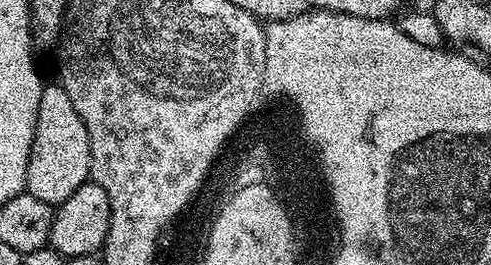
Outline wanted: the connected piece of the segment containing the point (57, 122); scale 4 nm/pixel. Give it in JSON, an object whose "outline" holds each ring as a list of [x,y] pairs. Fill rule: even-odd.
{"outline":[[[45,85],[38,104],[36,131],[26,168],[27,193],[38,196],[38,200],[49,202],[55,208],[74,196],[76,189],[89,181],[91,172],[90,136],[86,132],[86,124],[82,124],[82,116],[78,116],[74,109],[74,100],[66,96],[63,86]]]}

